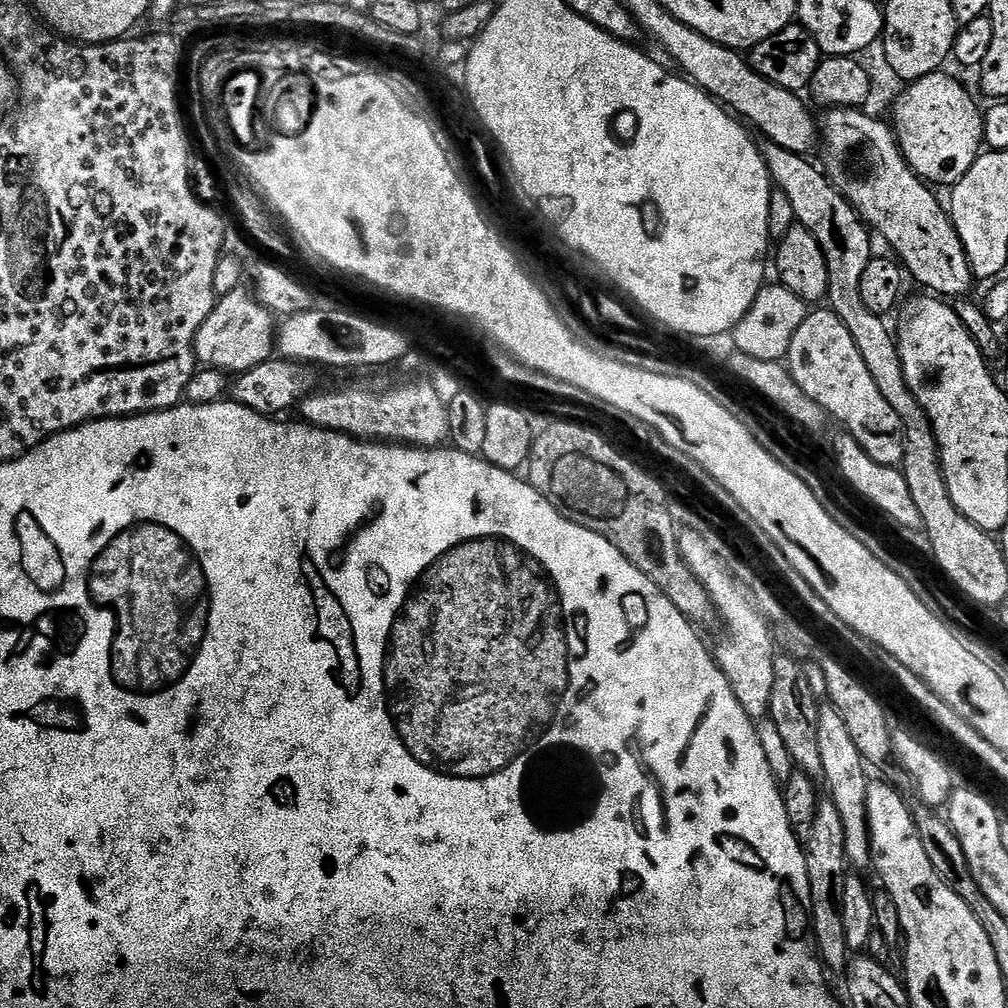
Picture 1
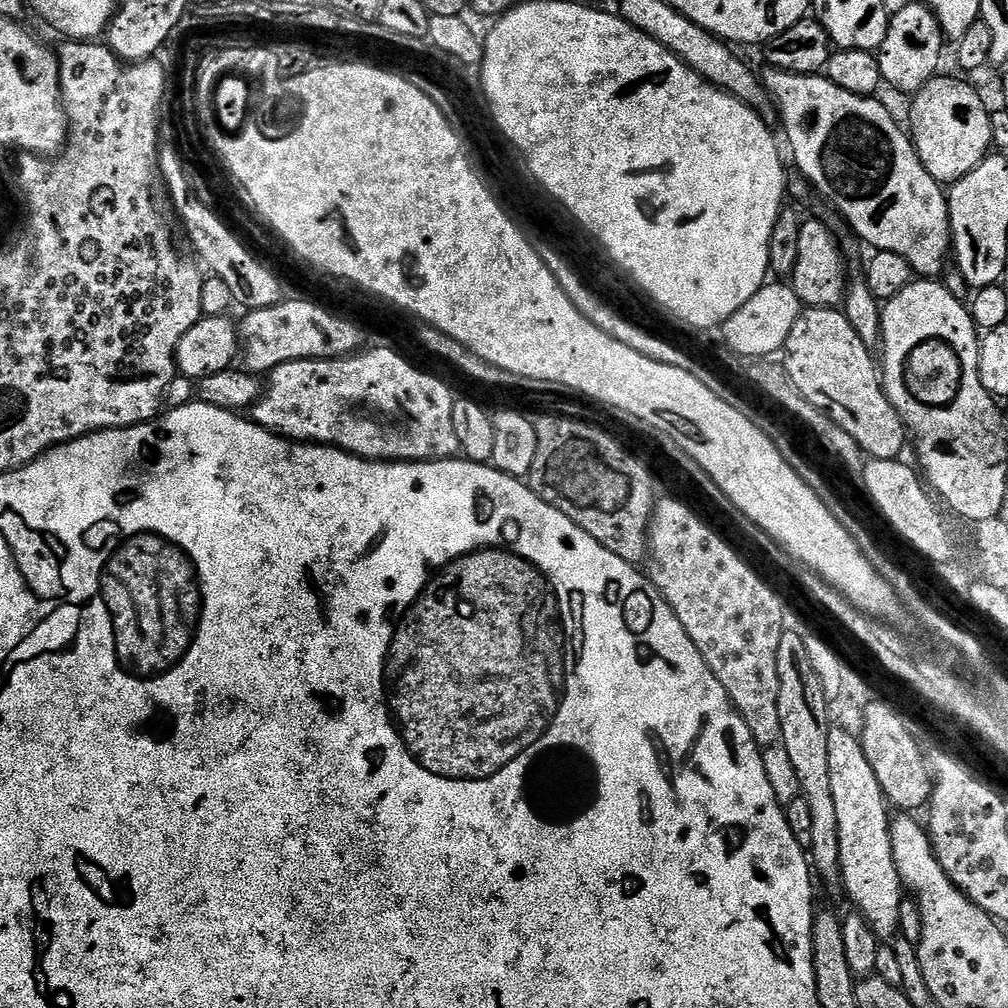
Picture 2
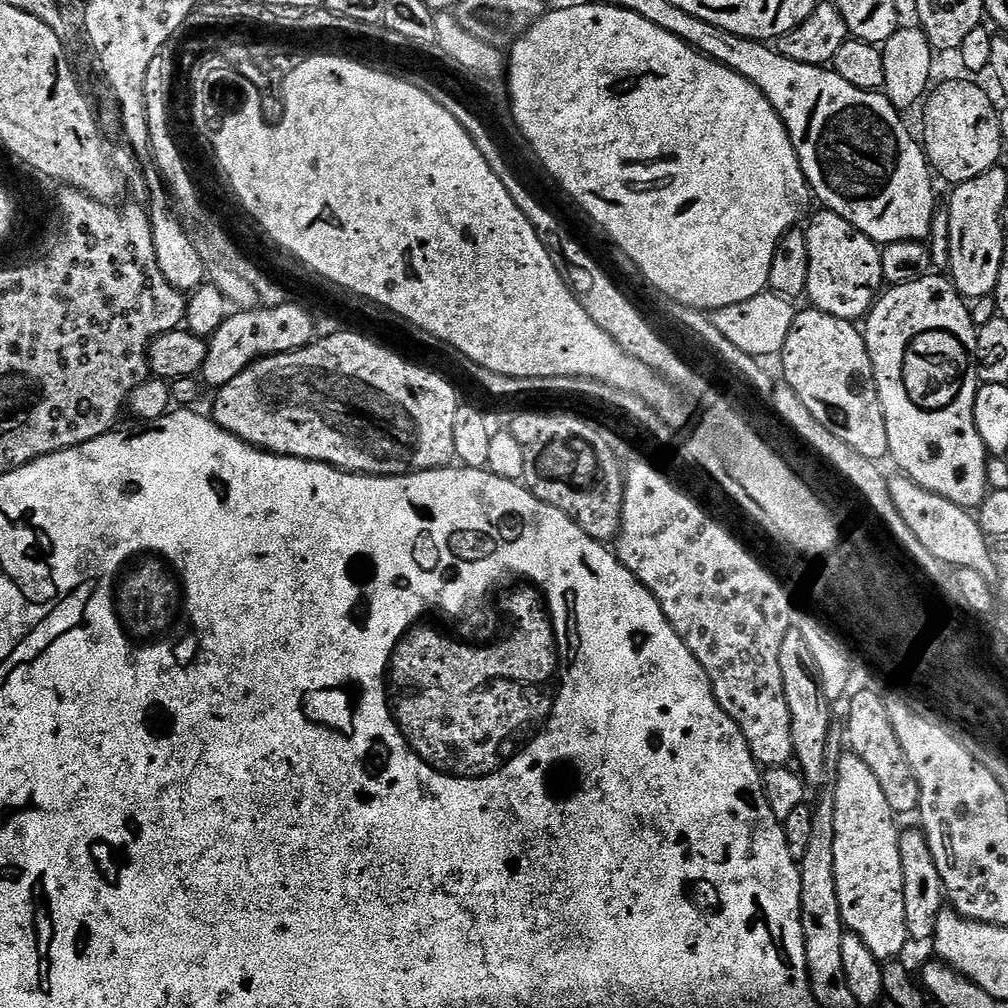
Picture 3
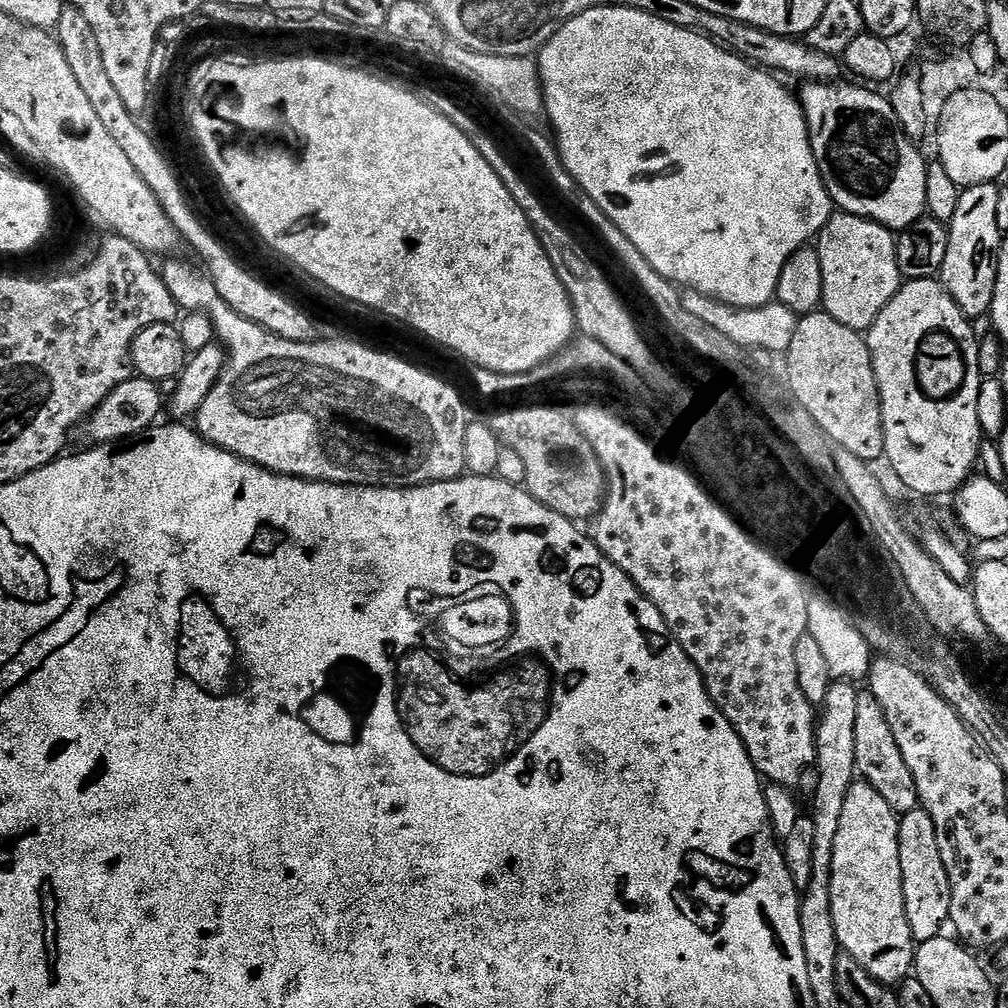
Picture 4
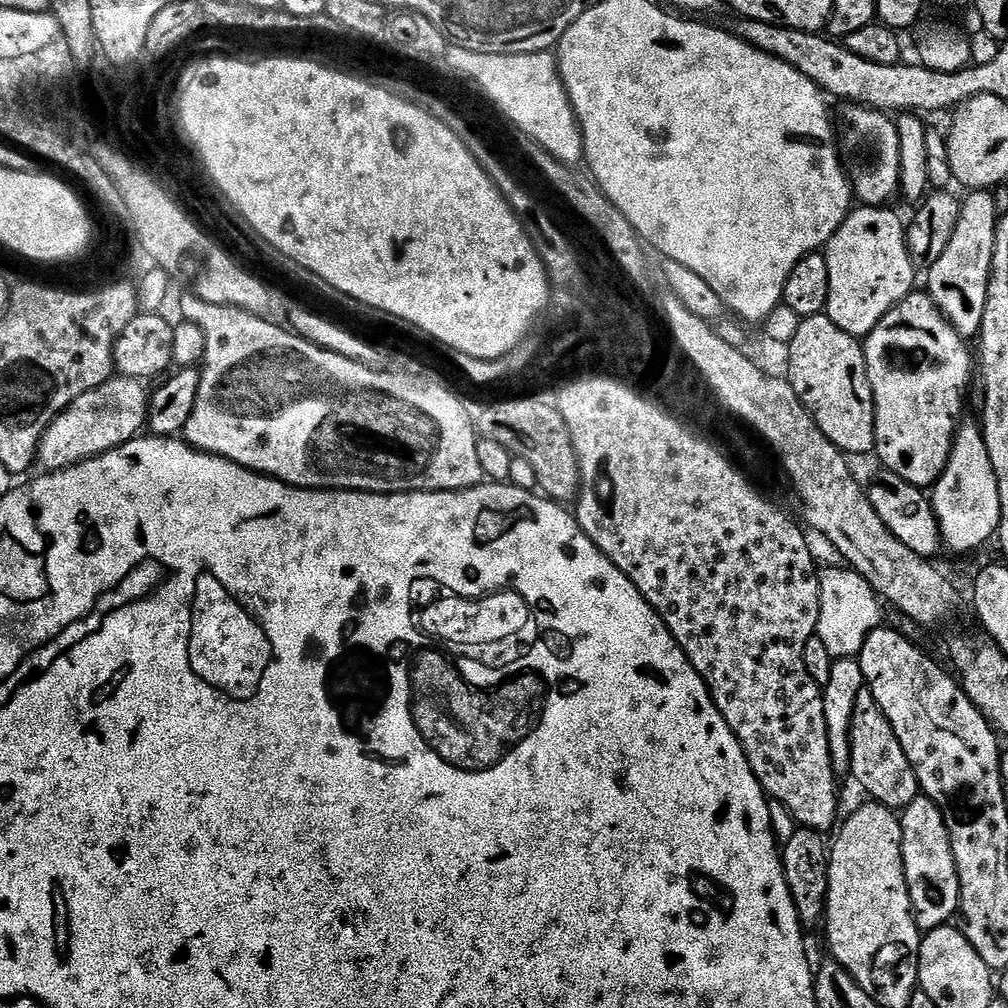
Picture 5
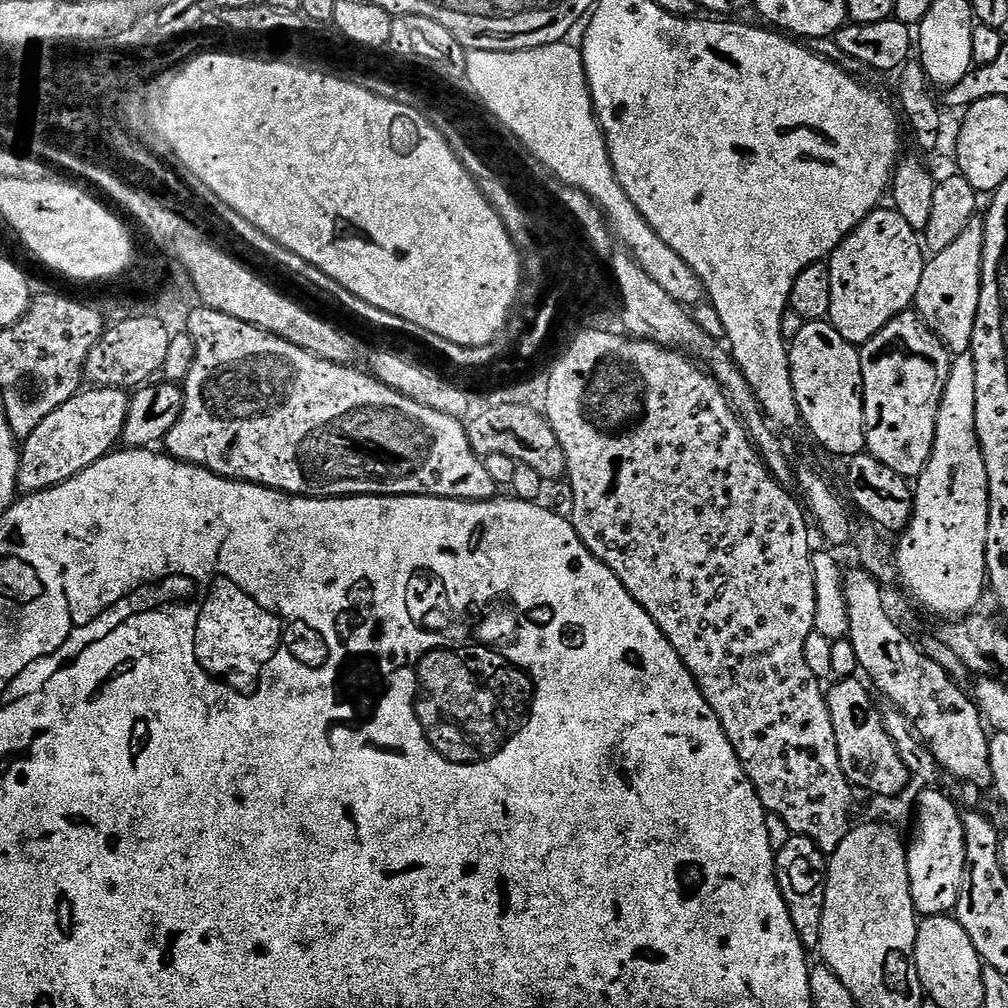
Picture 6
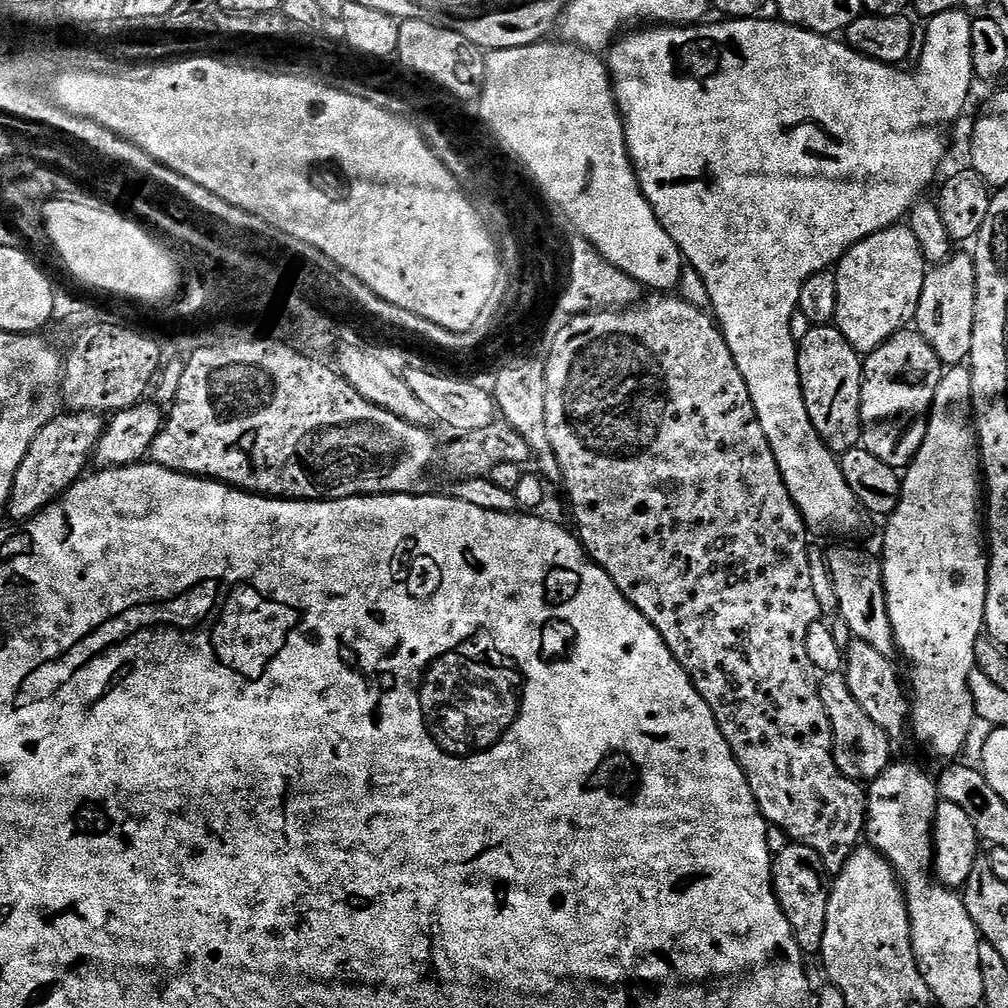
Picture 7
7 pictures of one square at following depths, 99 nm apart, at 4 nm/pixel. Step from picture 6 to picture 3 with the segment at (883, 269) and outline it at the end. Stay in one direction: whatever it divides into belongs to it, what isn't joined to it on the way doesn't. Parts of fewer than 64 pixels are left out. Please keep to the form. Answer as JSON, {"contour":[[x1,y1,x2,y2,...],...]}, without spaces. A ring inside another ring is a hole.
{"contour":[[820,210,820,213,806,224,804,237,806,250,810,250,807,303,819,312,834,314,834,318,863,321,885,287,881,245,866,238,862,230,850,226,846,218,827,210]]}

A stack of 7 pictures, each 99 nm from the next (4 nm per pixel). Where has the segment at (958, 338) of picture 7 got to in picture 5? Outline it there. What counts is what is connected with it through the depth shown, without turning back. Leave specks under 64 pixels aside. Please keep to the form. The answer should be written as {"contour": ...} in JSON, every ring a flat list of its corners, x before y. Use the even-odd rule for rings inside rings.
{"contour":[[972,190,967,195,968,197,963,197,958,226,954,226,954,238,950,238,950,246,946,246,942,258,938,258,938,262,934,262,934,266,927,269,926,291,936,303,938,311,959,336,976,338,979,337,982,314,986,310,998,211,996,212,996,200,991,191]]}

